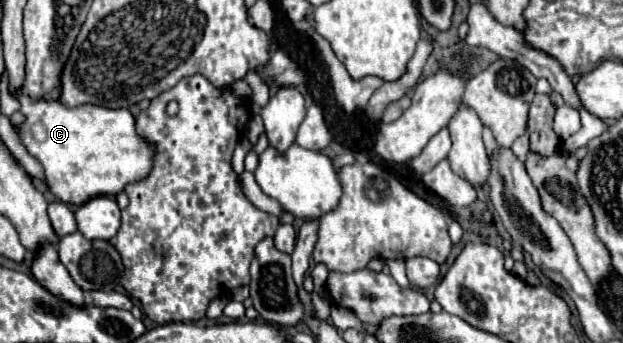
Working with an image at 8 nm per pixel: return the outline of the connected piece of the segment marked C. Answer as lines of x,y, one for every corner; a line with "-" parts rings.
24,94
16,98
26,116
18,134
28,152
42,162
48,188
62,202
80,206
96,196
116,196
126,184
150,174
156,148
136,132
136,120
128,108
112,110
92,104
66,108
60,102
34,102

